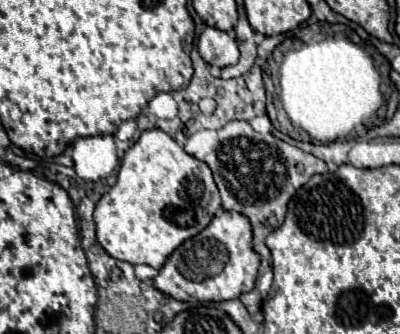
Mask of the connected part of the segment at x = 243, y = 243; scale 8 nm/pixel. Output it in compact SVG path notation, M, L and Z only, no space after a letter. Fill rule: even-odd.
M223 212L211 220L211 224L197 236L185 240L165 262L155 276L153 284L163 294L183 302L223 302L239 298L253 290L259 254L253 250L253 228L247 216L239 212Z

